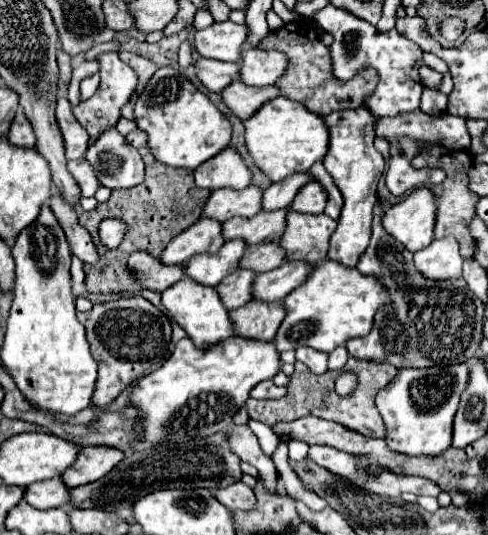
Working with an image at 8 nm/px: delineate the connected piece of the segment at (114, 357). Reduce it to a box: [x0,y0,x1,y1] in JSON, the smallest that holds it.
[78,295,172,407]

